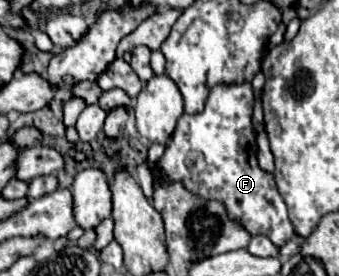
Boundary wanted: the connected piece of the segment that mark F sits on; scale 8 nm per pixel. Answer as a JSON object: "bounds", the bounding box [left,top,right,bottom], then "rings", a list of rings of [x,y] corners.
{"bounds":[155,82,297,248],"rings":[[[251,82],[215,84],[203,112],[183,114],[179,118],[163,158],[155,164],[155,184],[181,182],[195,196],[221,202],[227,208],[227,216],[241,222],[251,236],[263,234],[281,248],[297,234],[287,216],[287,204],[277,190],[275,176],[259,168],[257,132],[251,120],[253,104],[255,96]]]}

